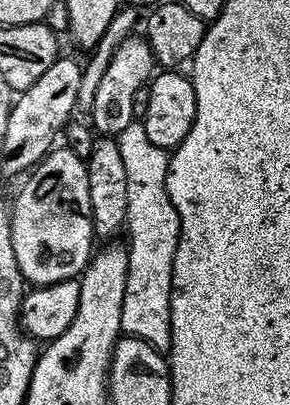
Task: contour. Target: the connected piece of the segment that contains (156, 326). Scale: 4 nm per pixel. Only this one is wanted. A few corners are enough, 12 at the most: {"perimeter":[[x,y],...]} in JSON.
{"perimeter":[[116,137],[129,184],[121,331],[171,348],[181,224],[168,151]]}

